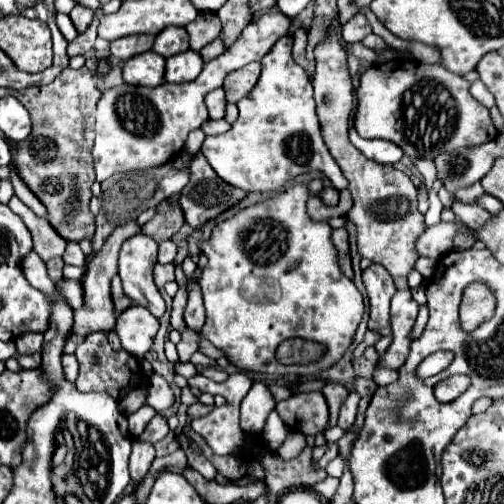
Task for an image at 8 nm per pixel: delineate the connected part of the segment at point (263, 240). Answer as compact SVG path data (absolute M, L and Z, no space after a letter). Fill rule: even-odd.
M297 183L291 189L265 199L261 203L249 205L237 215L219 221L207 241L199 243L199 249L207 255L209 263L199 277L199 287L203 291L207 319L201 331L193 331L185 327L181 341L177 343L179 361L187 363L195 351L199 351L199 343L207 339L217 349L227 353L229 361L241 371L259 371L259 373L275 373L275 375L317 375L323 369L329 369L339 361L339 357L347 351L359 323L363 317L363 297L355 283L347 279L339 269L337 249L331 241L333 229L327 221L313 221L307 215L307 199L311 191L307 191L305 183ZM301 337L315 343L325 345L325 353L321 359L305 365L283 365L275 359L275 349L281 341Z

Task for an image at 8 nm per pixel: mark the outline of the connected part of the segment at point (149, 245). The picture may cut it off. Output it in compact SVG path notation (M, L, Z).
M137 233L129 237L119 255L119 277L123 281L125 295L141 307L147 307L155 317L165 311L165 301L153 283L153 267L157 263L157 243Z

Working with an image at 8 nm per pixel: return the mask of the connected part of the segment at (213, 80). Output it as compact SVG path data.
M267 13L247 25L247 31L241 33L239 41L217 59L205 63L199 77L189 83L161 83L157 87L133 87L123 83L115 89L103 91L103 97L97 103L97 135L93 145L97 181L101 183L115 173L151 169L171 161L175 153L183 149L189 131L199 129L201 123L209 119L203 97L211 89L221 87L227 73L251 61L261 61L269 53L273 43L287 33L287 29L289 19L283 13Z

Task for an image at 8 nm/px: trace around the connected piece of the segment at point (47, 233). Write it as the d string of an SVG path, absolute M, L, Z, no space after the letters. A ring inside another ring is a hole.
M13 197L7 203L11 207L13 213L17 213L23 223L27 225L27 229L31 231L33 240L33 249L35 253L43 259L43 261L49 261L53 257L61 257L63 251L65 251L65 241L61 239L61 236L51 227L47 219L43 217L37 217L35 213L29 207L25 207L18 197Z

